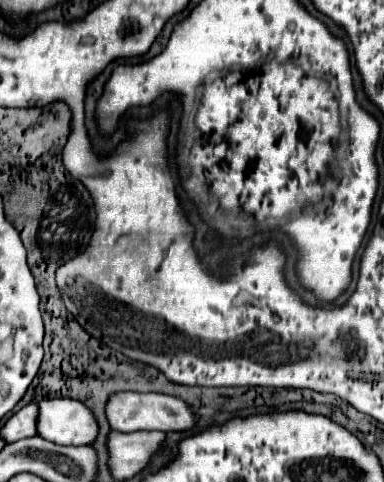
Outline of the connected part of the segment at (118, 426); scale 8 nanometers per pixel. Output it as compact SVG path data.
M117 392L111 394L107 404L105 404L105 416L107 422L113 430L121 432L137 432L137 430L161 430L161 432L181 432L189 430L195 426L195 416L191 408L167 394L157 394L157 392Z

